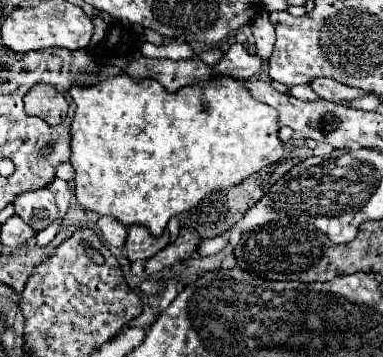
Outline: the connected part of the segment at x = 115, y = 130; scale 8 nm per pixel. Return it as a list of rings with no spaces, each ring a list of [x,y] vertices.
[[[119,74],[91,88],[73,86],[69,94],[77,104],[71,124],[71,164],[75,168],[77,202],[85,210],[111,214],[125,226],[145,226],[153,236],[161,236],[171,216],[197,206],[209,192],[235,186],[283,158],[283,142],[277,136],[277,110],[251,100],[249,90],[229,76],[213,80],[213,84],[179,88],[171,94],[157,80],[135,80],[133,76]]]

